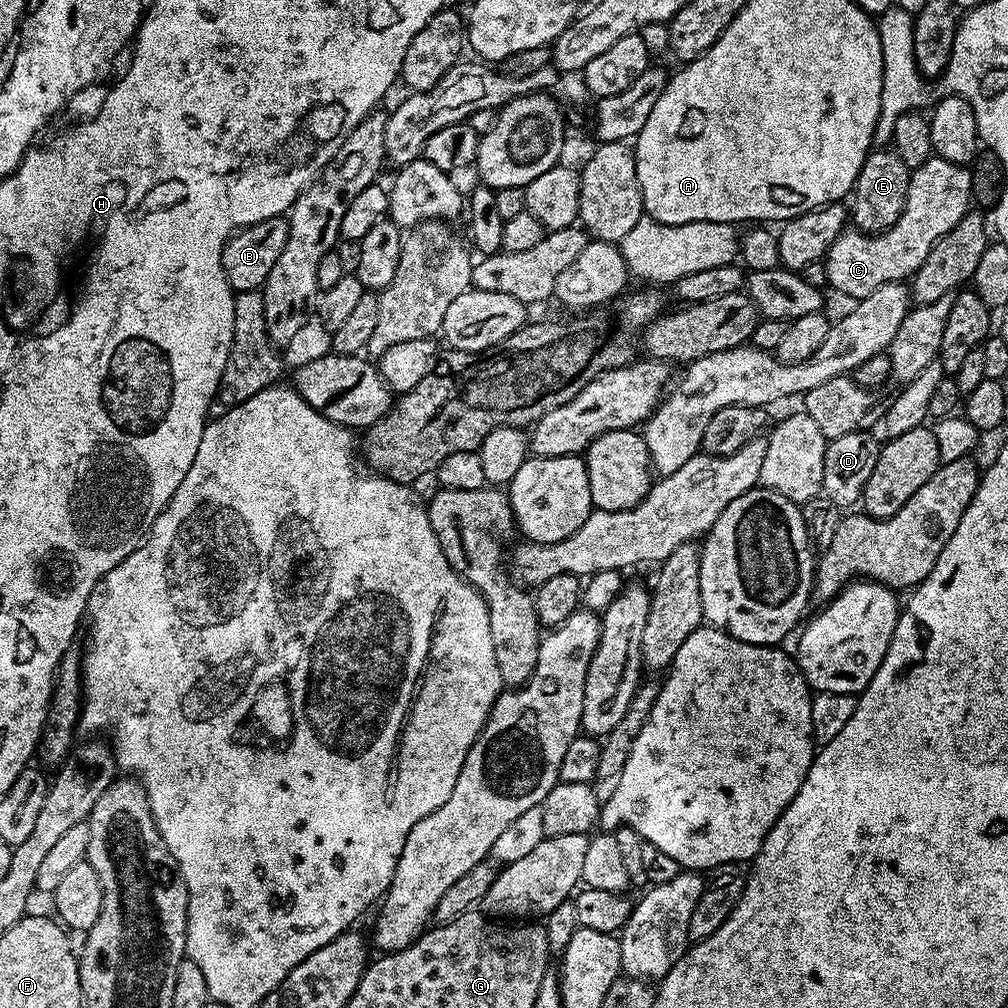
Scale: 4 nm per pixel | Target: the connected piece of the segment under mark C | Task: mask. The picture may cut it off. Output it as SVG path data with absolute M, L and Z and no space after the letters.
M939 158L927 160L921 168L912 172L906 206L902 210L898 222L894 222L894 226L875 234L846 230L832 243L827 256L822 261L828 279L827 287L841 292L844 296L852 296L851 299L857 301L874 294L874 290L878 290L878 286L883 284L907 281L915 276L917 270L922 266L922 262L926 262L926 254L930 254L932 247L946 233L954 230L954 226L958 226L960 219L970 211L972 203L972 173L965 165Z

